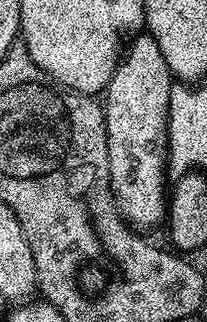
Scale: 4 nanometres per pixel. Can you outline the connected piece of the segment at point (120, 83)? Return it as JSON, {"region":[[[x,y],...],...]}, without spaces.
{"region":[[[139,33],[129,40],[121,56],[116,73],[110,79],[104,92],[106,112],[106,140],[108,141],[108,165],[110,166],[110,187],[117,200],[118,212],[135,229],[154,227],[168,215],[168,179],[166,183],[166,122],[172,76],[160,53],[160,45],[148,33]]]}

